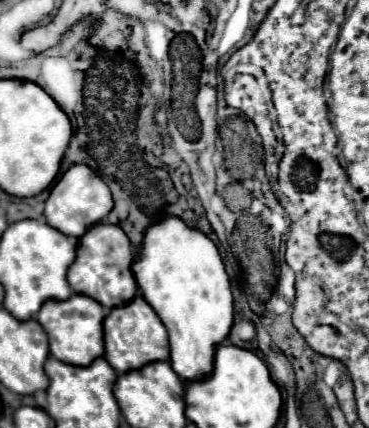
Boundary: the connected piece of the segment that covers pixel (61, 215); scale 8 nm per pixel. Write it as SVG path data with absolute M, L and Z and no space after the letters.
M74 164L70 170L62 174L62 178L50 190L44 216L46 216L46 222L52 224L52 228L64 232L66 236L80 238L90 226L106 218L112 206L114 202L110 196L110 188L104 184L104 180L100 180L90 168L84 168L82 164Z

